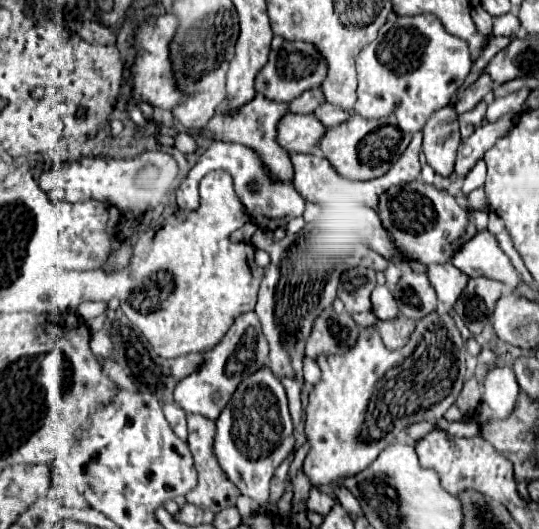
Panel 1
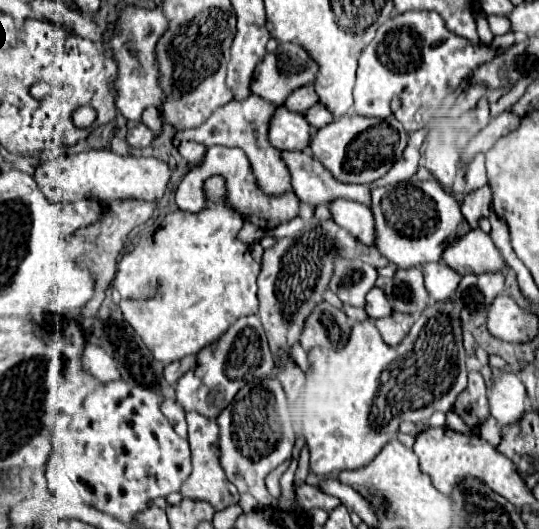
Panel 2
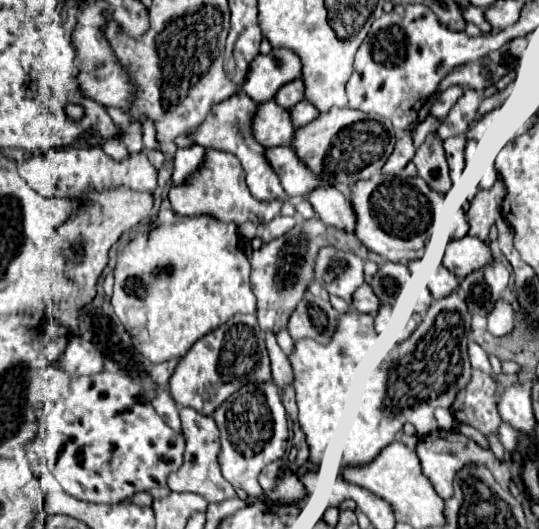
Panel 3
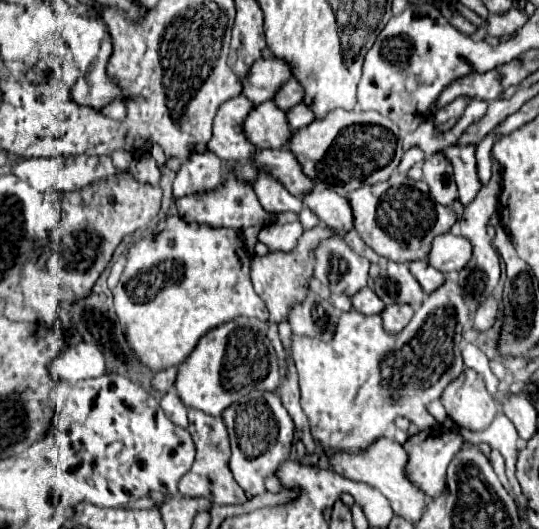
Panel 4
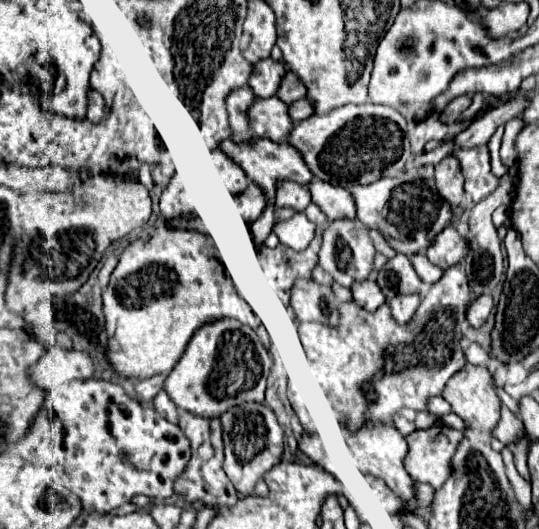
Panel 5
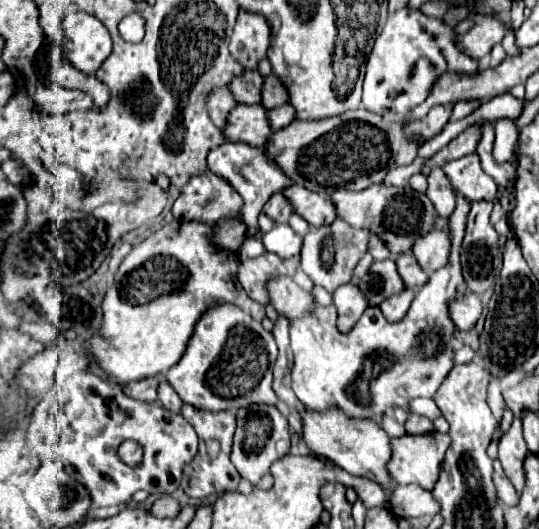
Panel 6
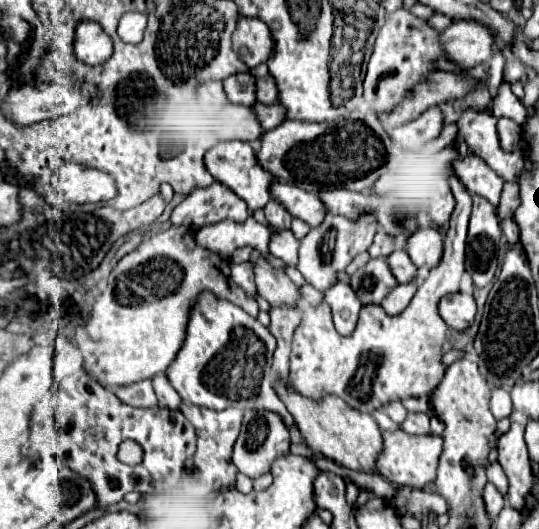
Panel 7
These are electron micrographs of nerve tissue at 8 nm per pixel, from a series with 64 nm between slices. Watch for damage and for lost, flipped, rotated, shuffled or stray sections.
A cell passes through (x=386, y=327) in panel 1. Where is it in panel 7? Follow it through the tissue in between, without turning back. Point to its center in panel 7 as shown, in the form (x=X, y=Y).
(x=399, y=300)

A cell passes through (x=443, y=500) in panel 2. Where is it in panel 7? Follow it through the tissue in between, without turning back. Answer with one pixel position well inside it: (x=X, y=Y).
(x=350, y=438)

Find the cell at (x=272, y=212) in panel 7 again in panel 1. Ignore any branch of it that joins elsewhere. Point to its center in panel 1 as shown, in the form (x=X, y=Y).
(x=256, y=124)

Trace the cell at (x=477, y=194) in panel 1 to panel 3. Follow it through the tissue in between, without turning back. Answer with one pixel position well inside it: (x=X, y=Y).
(x=483, y=212)

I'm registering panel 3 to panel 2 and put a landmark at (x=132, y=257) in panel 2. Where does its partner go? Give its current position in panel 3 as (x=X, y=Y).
(x=127, y=255)

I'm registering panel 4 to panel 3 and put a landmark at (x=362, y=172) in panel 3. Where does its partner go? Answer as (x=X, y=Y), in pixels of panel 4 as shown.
(x=371, y=176)

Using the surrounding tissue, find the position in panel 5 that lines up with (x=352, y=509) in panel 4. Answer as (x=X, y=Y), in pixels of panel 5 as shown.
(x=345, y=514)

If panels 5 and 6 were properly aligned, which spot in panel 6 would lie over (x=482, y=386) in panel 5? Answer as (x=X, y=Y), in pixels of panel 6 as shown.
(x=476, y=389)

